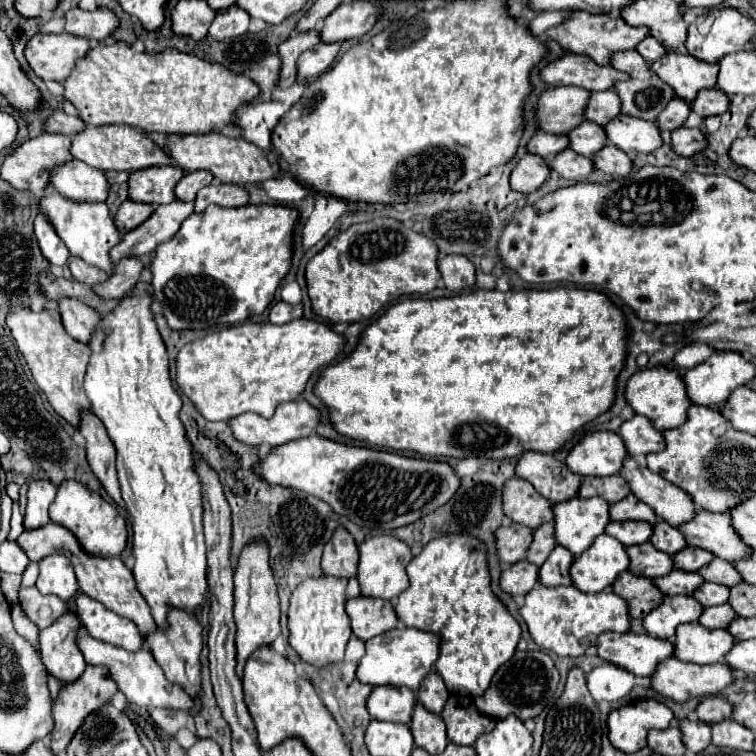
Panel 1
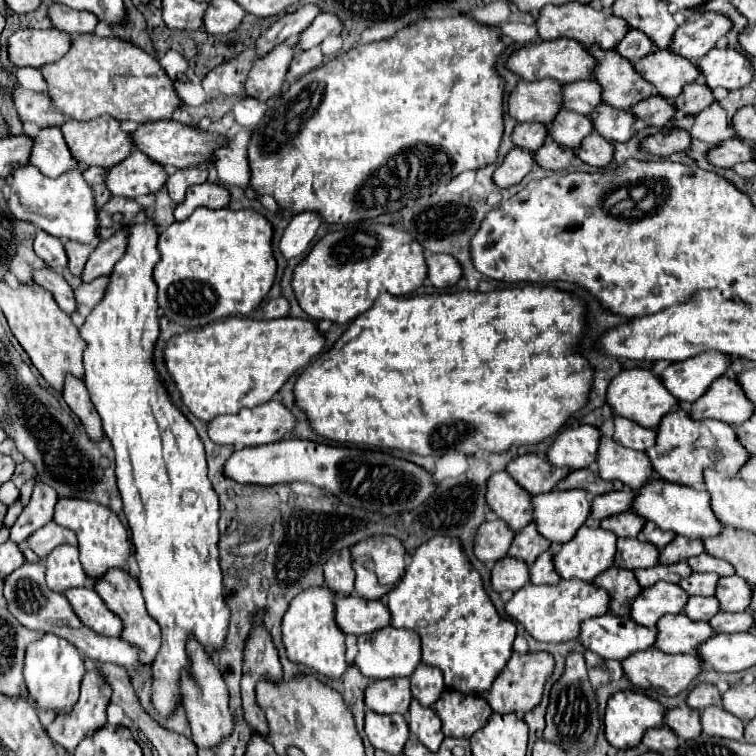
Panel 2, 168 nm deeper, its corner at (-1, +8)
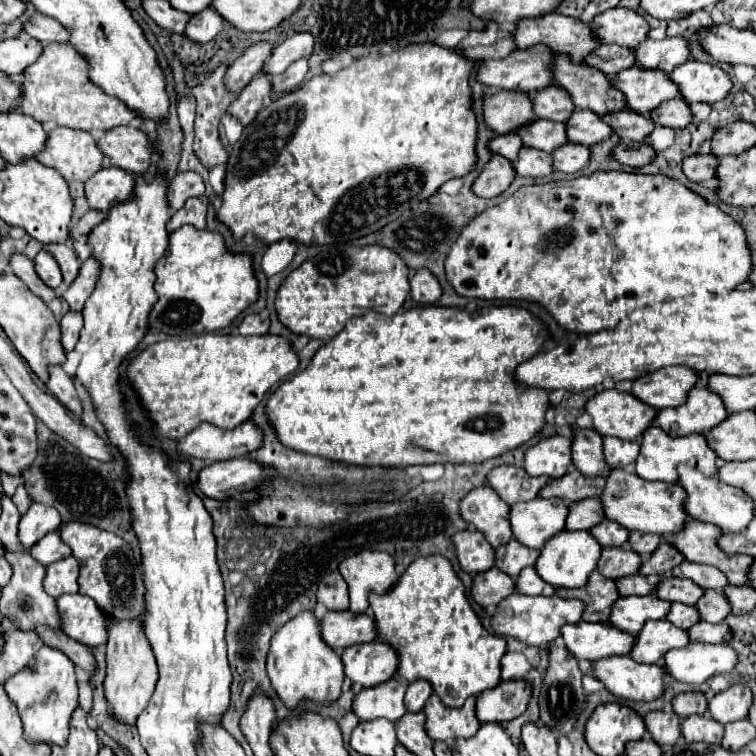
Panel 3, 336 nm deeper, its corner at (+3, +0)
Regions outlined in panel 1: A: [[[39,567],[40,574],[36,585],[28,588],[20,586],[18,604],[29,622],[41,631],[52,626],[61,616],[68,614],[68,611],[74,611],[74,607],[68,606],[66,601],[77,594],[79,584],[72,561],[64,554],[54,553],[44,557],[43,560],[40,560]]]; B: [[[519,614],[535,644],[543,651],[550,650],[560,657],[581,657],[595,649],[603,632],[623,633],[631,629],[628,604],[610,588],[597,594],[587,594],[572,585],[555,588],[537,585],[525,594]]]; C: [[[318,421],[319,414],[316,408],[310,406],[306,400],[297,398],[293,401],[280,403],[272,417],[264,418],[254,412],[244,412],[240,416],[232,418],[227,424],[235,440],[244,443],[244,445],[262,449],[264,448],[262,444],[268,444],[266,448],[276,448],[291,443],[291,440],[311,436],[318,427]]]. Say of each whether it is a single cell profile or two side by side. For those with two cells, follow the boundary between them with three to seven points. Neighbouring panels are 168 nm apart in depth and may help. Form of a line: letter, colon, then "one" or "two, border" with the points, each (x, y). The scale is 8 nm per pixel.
A: two, border (35, 585), (42, 593), (57, 595), (65, 601)
B: one
C: one

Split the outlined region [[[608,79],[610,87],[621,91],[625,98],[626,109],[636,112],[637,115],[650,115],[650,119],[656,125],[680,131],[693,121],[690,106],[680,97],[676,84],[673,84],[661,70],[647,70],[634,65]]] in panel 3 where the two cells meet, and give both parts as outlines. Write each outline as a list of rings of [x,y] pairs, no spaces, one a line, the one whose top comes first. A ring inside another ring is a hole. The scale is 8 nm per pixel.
[[[631,66],[608,77],[610,87],[621,91],[626,109],[648,116],[659,104],[680,97],[676,84],[661,70]]]
[[[682,97],[673,98],[654,108],[650,113],[653,123],[666,128],[673,128],[676,131],[686,128],[692,120],[690,106],[686,104]]]

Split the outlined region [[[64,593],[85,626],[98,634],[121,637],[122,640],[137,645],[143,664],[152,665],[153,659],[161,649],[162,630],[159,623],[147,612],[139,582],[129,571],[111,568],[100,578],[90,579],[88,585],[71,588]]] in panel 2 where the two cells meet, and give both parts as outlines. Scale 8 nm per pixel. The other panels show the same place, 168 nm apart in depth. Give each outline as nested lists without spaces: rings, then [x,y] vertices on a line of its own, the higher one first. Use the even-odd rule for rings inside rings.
[[[111,568],[100,578],[90,579],[89,584],[99,594],[99,597],[102,598],[109,610],[121,618],[123,622],[121,639],[137,645],[140,648],[140,660],[143,661],[143,664],[152,665],[153,659],[155,659],[155,656],[161,649],[162,630],[159,627],[159,623],[147,612],[138,580],[133,578],[129,571]]]
[[[92,585],[71,588],[64,593],[75,614],[85,626],[92,628],[98,634],[121,637],[123,633],[121,618],[109,610]]]

